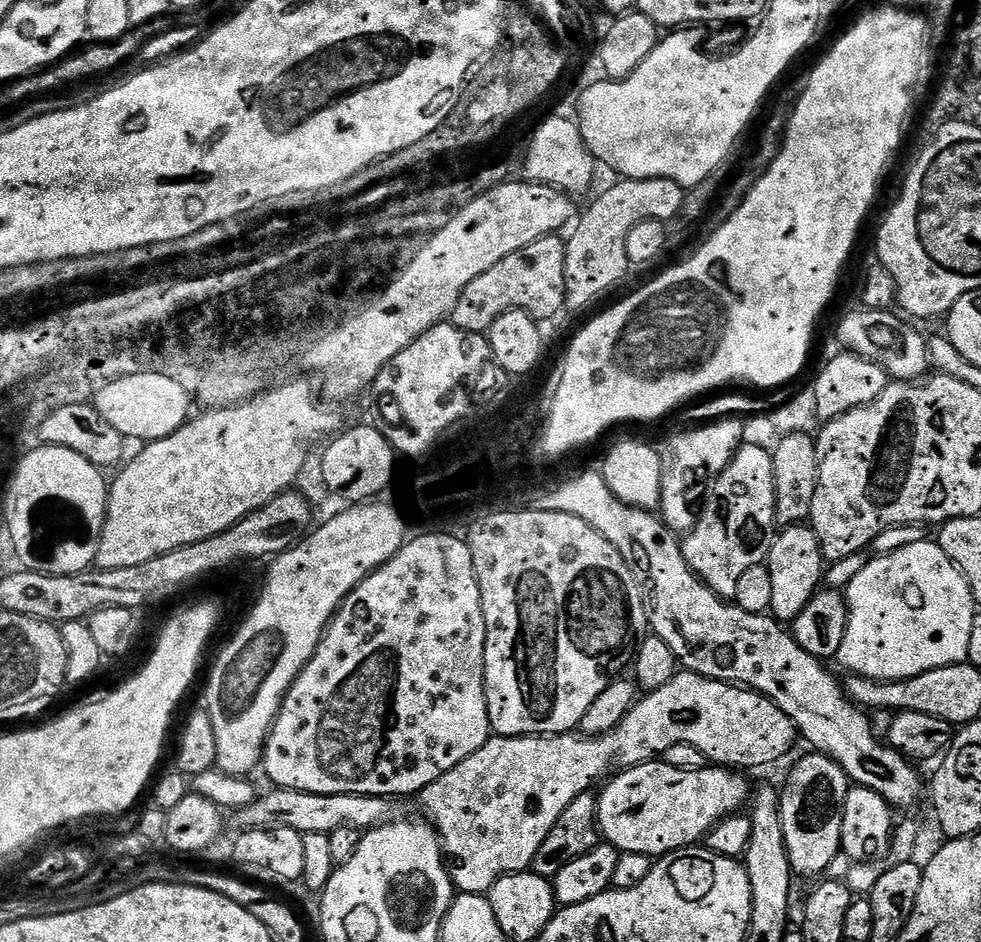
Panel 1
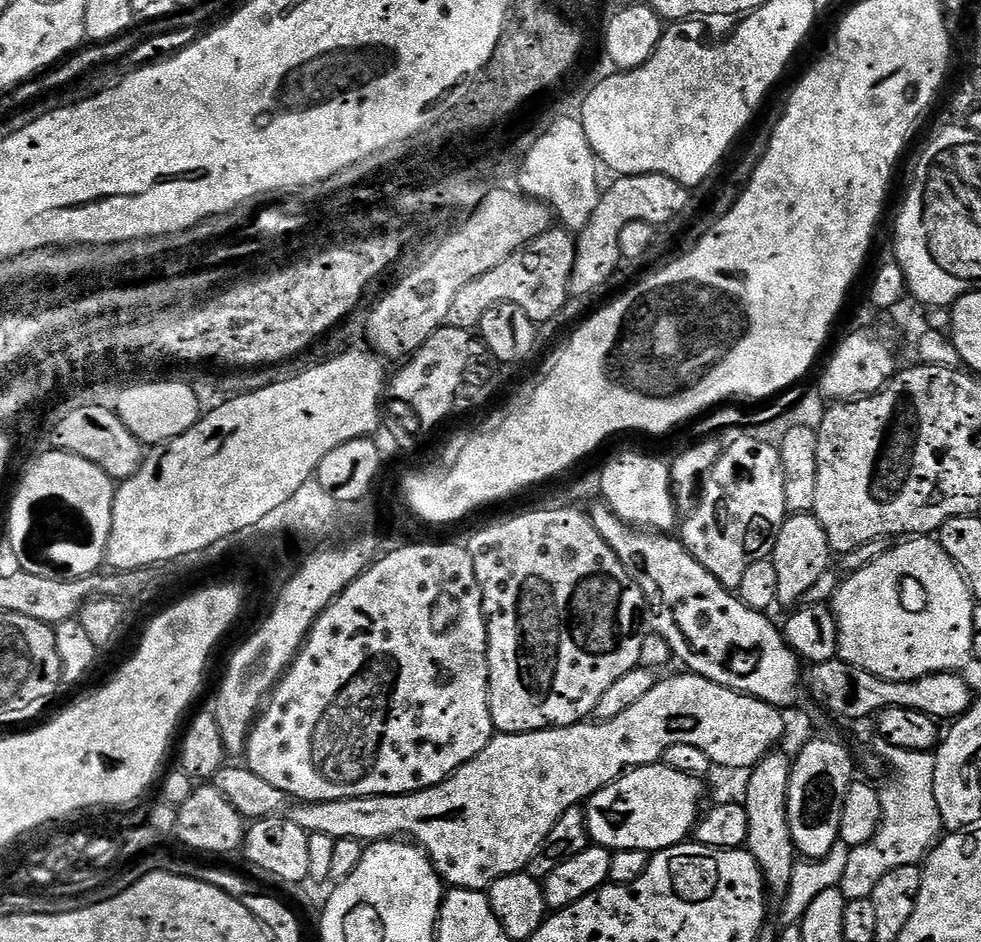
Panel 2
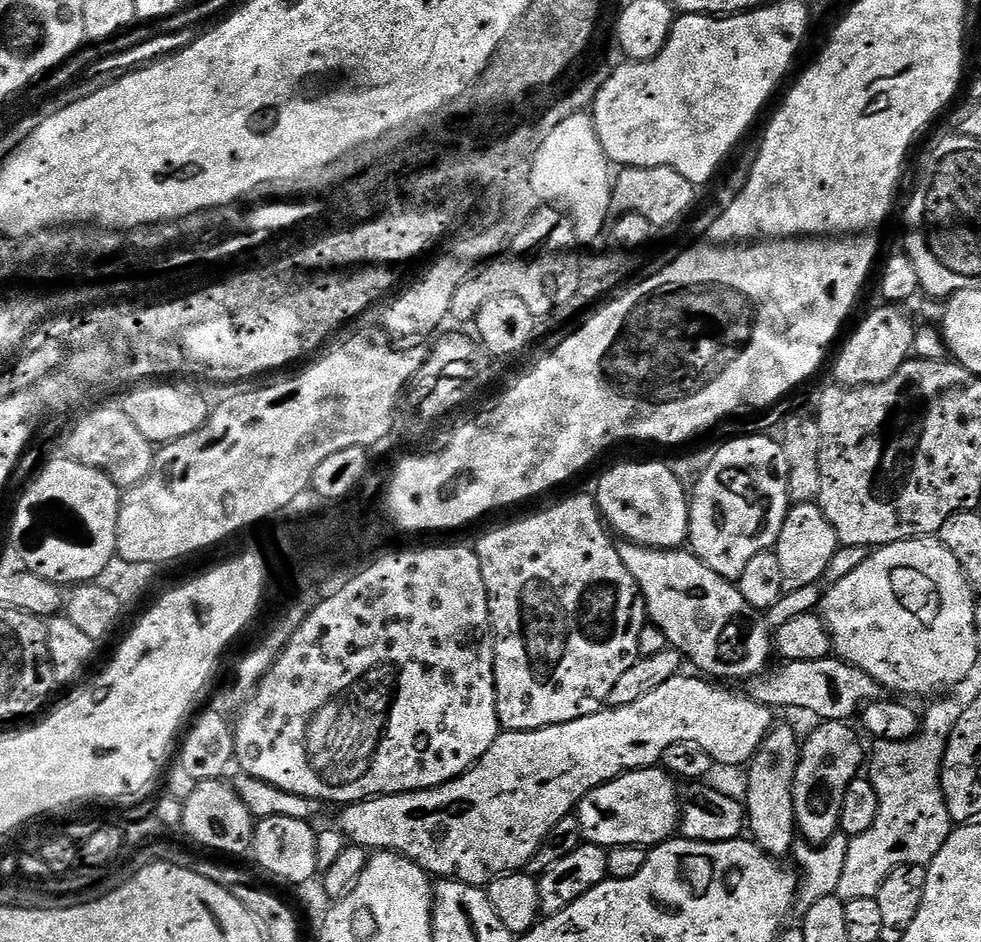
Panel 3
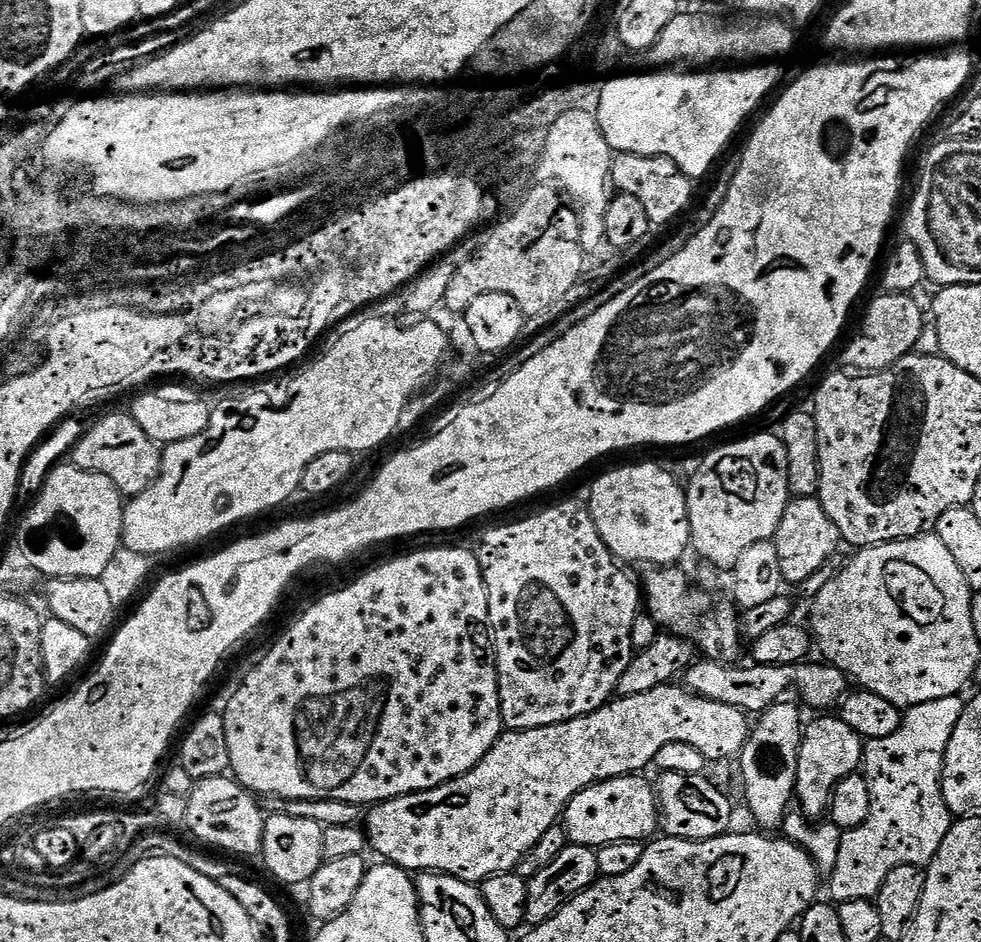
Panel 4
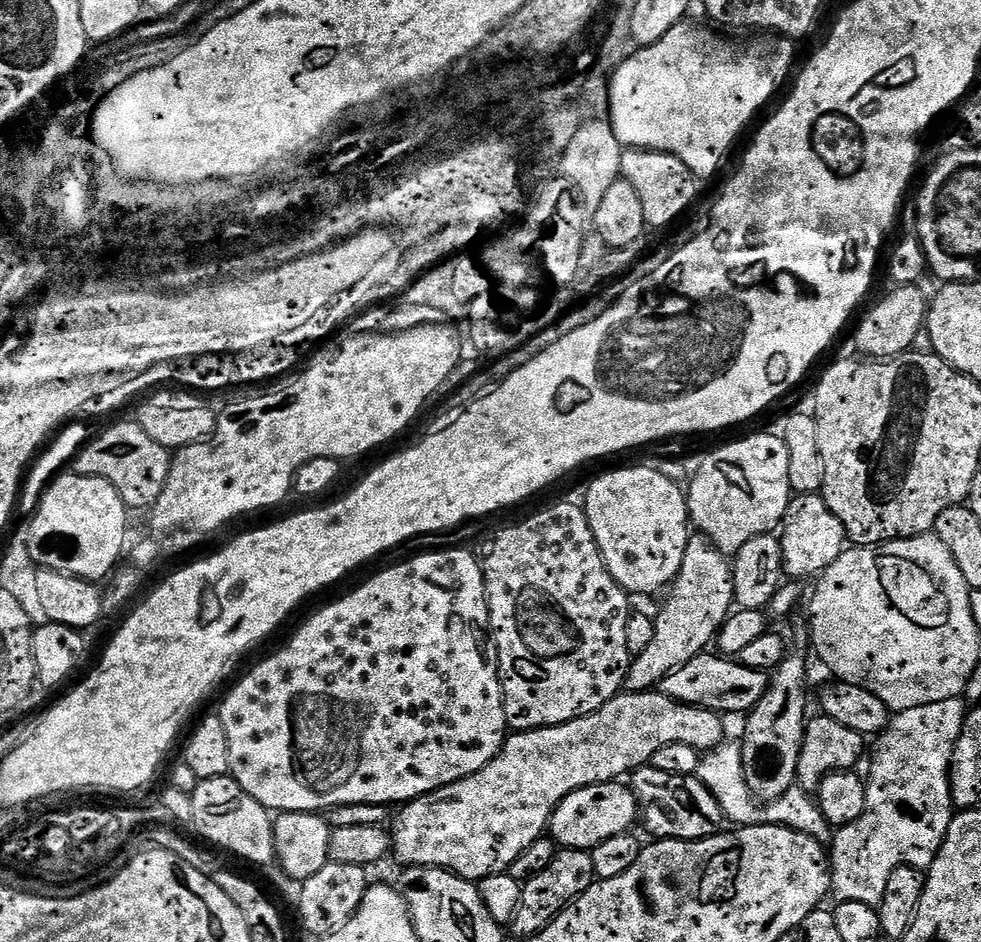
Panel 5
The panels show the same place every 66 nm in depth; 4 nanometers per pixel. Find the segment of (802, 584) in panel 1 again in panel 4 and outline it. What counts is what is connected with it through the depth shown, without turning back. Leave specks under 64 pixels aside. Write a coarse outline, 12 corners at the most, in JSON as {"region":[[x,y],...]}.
{"region":[[816,496],[789,499],[774,543],[798,586],[841,547]]}

